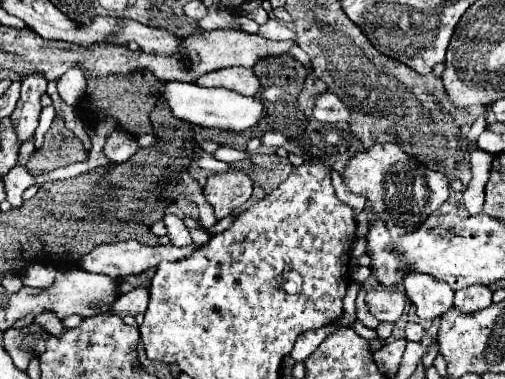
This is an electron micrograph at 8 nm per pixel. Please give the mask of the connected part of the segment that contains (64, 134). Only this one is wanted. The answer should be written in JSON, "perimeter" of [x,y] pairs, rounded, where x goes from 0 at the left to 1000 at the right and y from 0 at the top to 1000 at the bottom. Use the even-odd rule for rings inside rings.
{"perimeter":[[[123,317],[103,322],[103,338],[91,348],[91,375],[83,396],[71,396],[55,427],[55,454],[63,464],[91,459],[107,443],[135,438],[143,427],[170,422],[170,396],[162,375],[127,332]]]}

